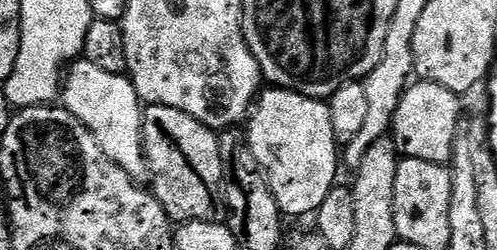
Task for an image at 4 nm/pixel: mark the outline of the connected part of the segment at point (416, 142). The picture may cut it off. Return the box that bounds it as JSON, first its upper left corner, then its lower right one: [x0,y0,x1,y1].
[393,81,463,164]

